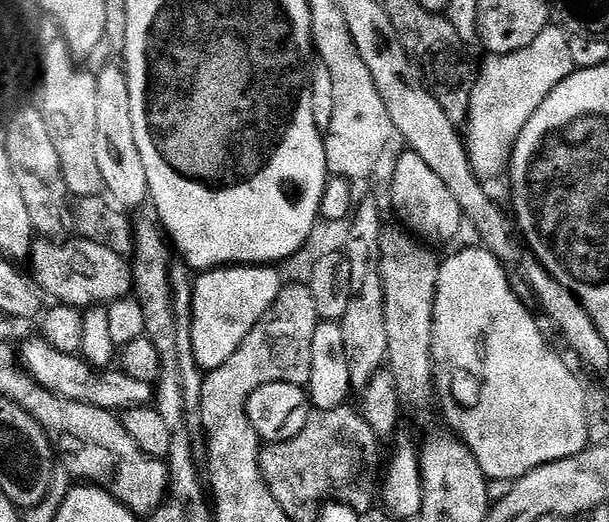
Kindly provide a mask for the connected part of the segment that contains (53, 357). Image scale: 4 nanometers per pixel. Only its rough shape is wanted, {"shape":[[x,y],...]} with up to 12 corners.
{"shape":[[41,338],[20,364],[50,392],[115,414],[145,408],[155,385],[99,374]]}

